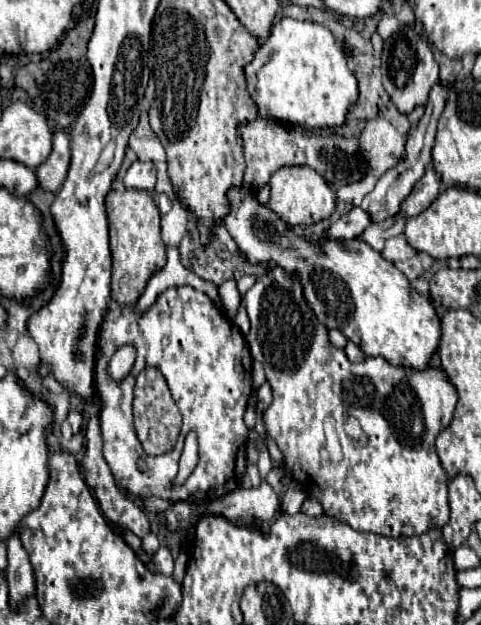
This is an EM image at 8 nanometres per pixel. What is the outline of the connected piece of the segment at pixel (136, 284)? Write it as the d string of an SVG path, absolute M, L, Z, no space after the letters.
M125 189L111 191L105 199L107 219L109 219L109 241L113 255L113 275L111 275L111 295L121 305L135 305L145 291L147 281L165 267L165 243L161 239L161 213L149 191Z

